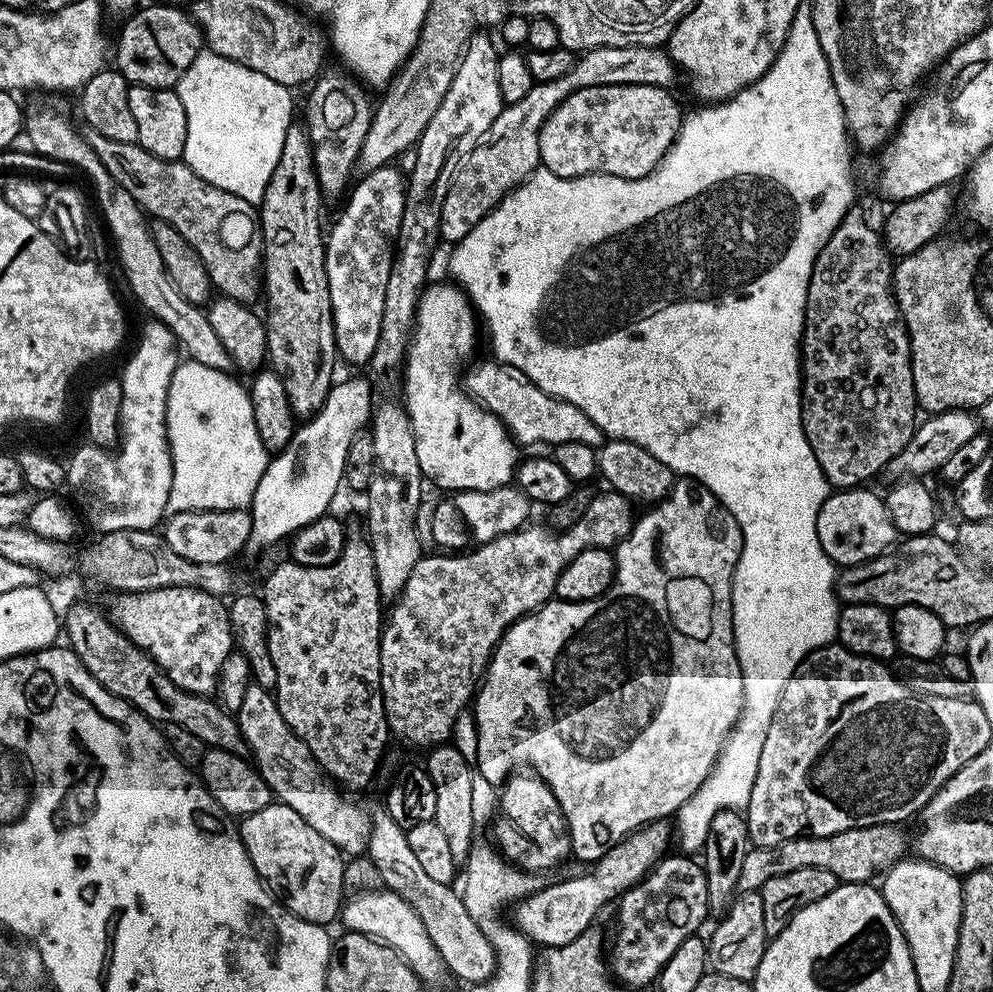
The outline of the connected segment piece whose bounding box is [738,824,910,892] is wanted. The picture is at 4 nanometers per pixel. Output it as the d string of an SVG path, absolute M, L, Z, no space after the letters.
M875 824L874 826L858 826L850 830L842 830L829 836L799 836L786 842L778 842L778 846L769 848L749 847L746 862L742 866L742 878L738 878L740 892L758 892L770 878L778 878L778 874L791 874L793 870L803 870L806 866L818 866L821 870L830 870L839 878L841 884L867 884L872 875L883 874L899 860L905 859L910 848L910 832L900 824Z

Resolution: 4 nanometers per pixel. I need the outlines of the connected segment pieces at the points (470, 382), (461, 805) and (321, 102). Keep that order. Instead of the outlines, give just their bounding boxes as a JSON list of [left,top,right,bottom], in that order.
[[462,358,606,449],[426,742,478,866],[302,71,374,197]]

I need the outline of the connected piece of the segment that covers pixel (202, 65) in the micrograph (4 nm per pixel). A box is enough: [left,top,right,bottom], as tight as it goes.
[174,50,293,206]

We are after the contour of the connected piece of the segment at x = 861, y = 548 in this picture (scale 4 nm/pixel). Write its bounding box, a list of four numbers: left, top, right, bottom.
[818,486,898,566]

